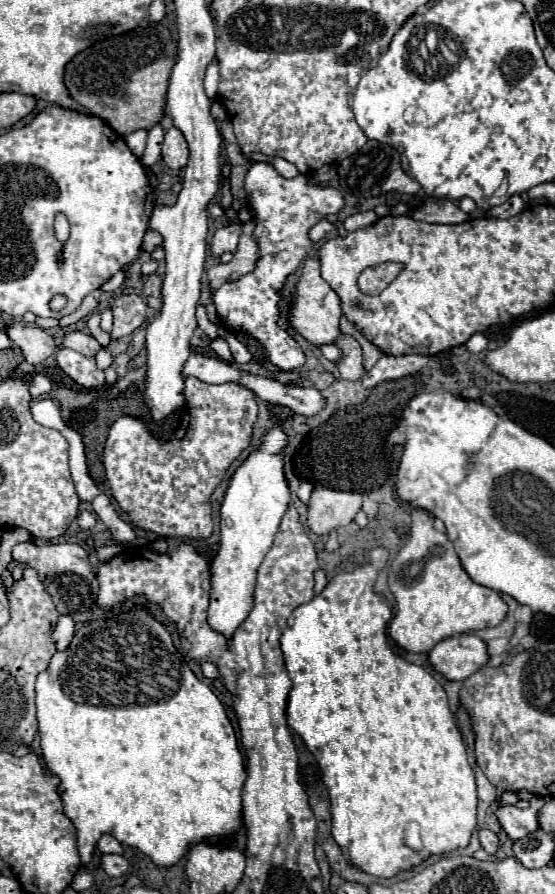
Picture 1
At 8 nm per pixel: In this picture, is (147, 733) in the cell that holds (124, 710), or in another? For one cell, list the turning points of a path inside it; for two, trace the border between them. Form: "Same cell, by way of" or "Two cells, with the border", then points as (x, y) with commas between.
Same cell, by way of (137, 721)

